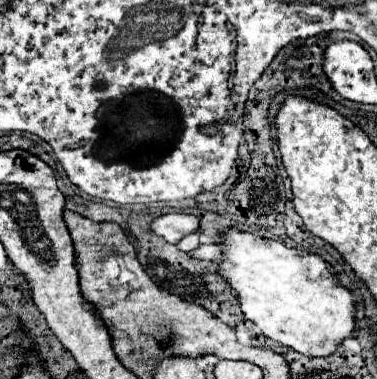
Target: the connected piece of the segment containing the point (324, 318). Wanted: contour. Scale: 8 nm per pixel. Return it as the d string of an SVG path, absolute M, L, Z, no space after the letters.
M234 227L224 229L220 233L220 237L222 237L220 245L222 245L224 257L218 263L218 273L236 293L244 317L248 321L252 321L254 325L258 325L266 337L270 337L286 347L292 347L294 351L298 351L302 355L326 357L336 351L338 343L344 337L354 333L354 325L356 325L354 297L348 289L344 289L338 283L334 269L322 257L318 257L316 263L312 263L312 253L298 255L298 249L294 249L294 247L286 247L280 241L272 241L272 239L264 239L264 237L258 237L252 233L238 231Z

